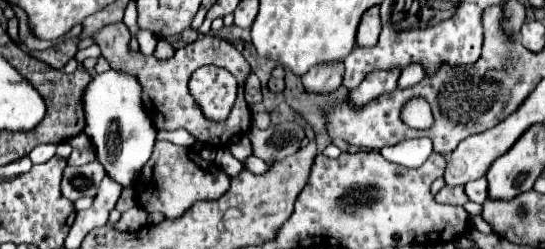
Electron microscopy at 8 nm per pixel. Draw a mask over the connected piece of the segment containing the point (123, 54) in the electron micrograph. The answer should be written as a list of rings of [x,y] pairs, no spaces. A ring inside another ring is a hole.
[[[113,23],[113,25],[105,25],[103,29],[99,29],[99,33],[91,35],[91,39],[101,47],[103,57],[109,61],[111,69],[123,71],[123,73],[133,73],[133,77],[137,77],[139,85],[141,85],[141,99],[143,99],[143,107],[149,113],[149,117],[153,119],[157,129],[187,129],[199,143],[209,145],[209,147],[227,147],[227,143],[231,143],[233,137],[241,137],[249,131],[251,127],[251,111],[249,105],[243,97],[243,85],[245,79],[251,73],[249,63],[243,59],[243,55],[225,39],[221,37],[201,37],[195,43],[187,43],[183,47],[179,47],[175,51],[175,55],[167,61],[159,61],[153,55],[145,57],[141,53],[129,53],[129,29],[125,23]],[[203,65],[217,65],[223,67],[227,71],[231,71],[237,79],[239,79],[239,97],[237,103],[229,115],[227,121],[223,123],[211,123],[207,121],[207,117],[201,113],[201,109],[197,107],[197,103],[193,101],[193,97],[187,91],[187,81],[193,75],[195,69],[203,67]]]

